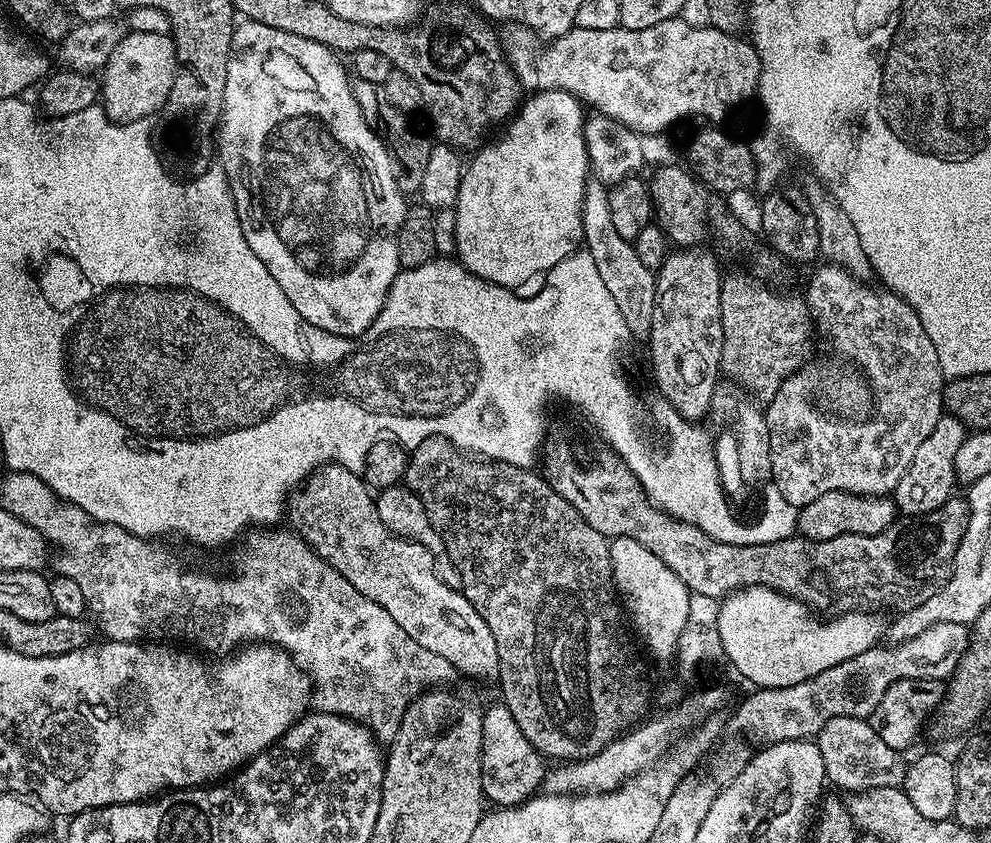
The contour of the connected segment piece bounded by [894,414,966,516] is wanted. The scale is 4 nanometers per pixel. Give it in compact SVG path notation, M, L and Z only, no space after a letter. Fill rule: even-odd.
M942 414L938 422L934 422L934 430L926 434L922 446L914 454L914 462L906 466L906 474L898 482L894 493L897 509L904 516L924 516L928 512L938 510L954 495L958 481L954 470L954 458L958 455L958 446L962 446L966 429L958 417Z

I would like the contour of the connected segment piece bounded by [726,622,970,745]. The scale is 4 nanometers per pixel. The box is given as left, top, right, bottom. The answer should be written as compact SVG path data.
M938 622L922 634L901 644L877 646L866 650L866 654L858 654L858 658L850 658L846 662L838 662L838 666L830 666L830 670L822 670L814 678L806 682L798 682L792 688L761 688L752 693L736 708L736 713L726 720L726 728L732 732L745 732L748 736L757 736L765 745L786 742L787 740L806 740L820 735L822 726L832 718L853 716L859 720L871 717L872 711L882 702L882 694L890 690L890 686L899 680L942 680L947 681L956 673L958 662L968 649L970 639L969 625L958 622Z

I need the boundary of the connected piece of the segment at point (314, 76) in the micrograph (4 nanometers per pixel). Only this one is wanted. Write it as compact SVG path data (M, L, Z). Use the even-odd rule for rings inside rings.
M245 19L240 23L235 25L232 34L232 54L228 57L226 66L224 91L226 115L223 117L223 128L218 136L218 141L220 140L218 164L224 169L228 184L232 187L232 197L240 219L240 230L246 234L246 242L250 242L250 250L254 250L254 254L262 258L274 282L282 286L286 298L290 298L294 310L298 310L302 318L335 336L359 338L382 310L394 278L402 271L396 235L400 233L404 221L406 203L404 204L404 196L400 193L400 184L396 181L397 165L388 151L387 143L368 125L368 120L364 117L355 94L352 93L353 81L350 79L349 69L345 65L345 69L340 65L341 57L333 49L310 38L289 36L287 32L280 32L257 20Z

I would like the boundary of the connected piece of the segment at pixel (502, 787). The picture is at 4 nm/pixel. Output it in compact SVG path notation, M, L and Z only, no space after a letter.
M496 702L482 712L482 754L480 755L480 773L485 801L496 806L515 806L531 800L541 791L546 775L545 757L522 734L522 726L510 714L503 702Z

